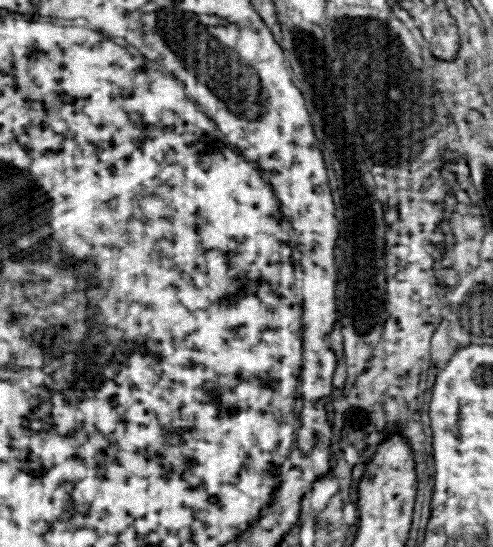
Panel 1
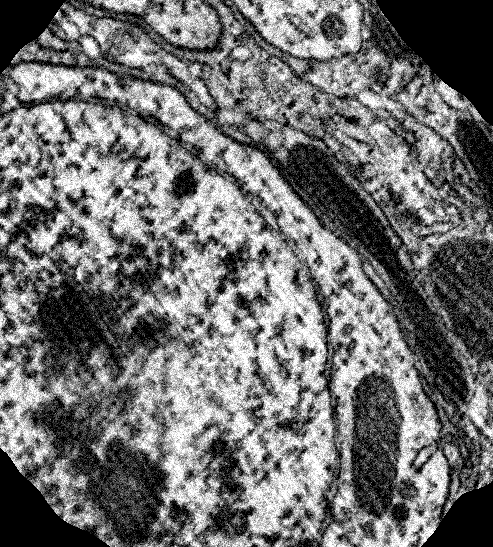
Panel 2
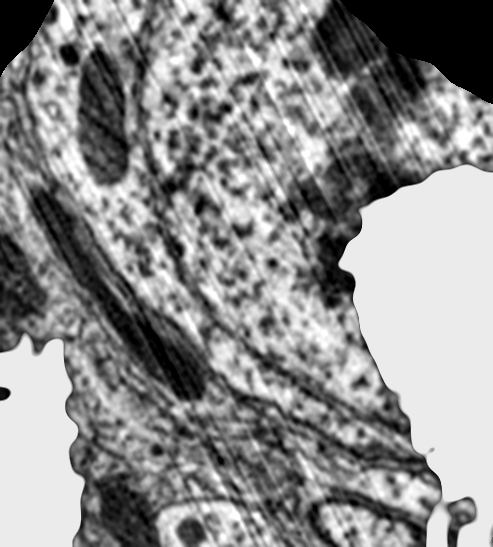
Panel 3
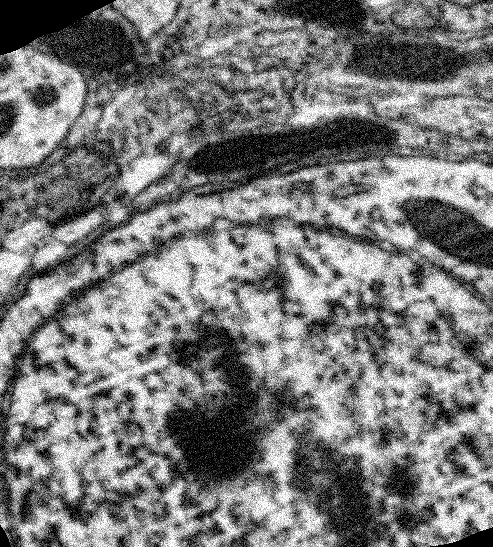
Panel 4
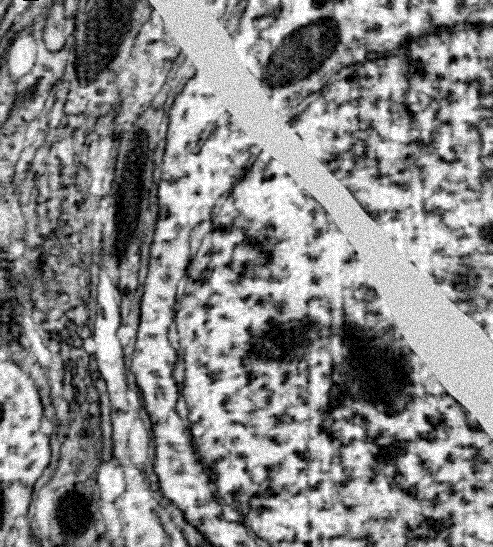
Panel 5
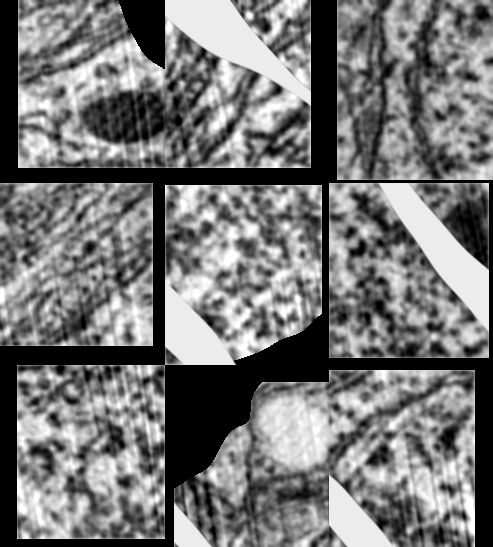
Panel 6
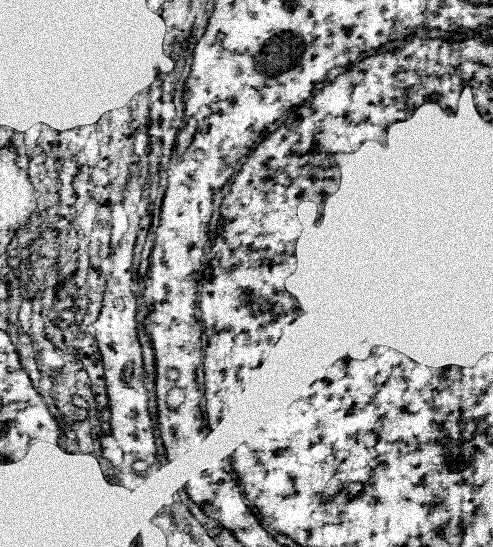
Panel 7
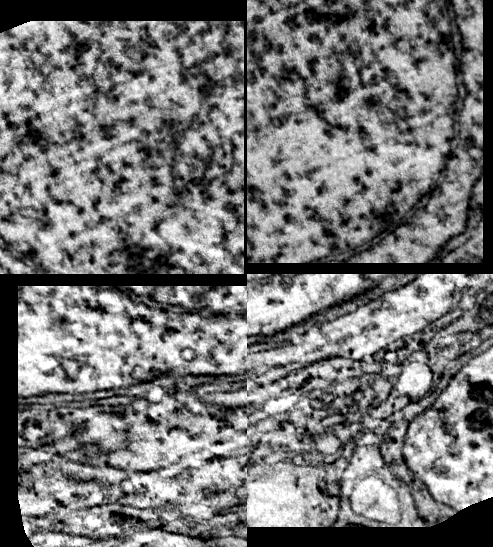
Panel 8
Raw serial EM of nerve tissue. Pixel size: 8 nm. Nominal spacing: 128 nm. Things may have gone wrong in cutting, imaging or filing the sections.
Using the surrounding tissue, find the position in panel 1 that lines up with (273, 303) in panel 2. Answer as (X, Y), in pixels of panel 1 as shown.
(242, 234)

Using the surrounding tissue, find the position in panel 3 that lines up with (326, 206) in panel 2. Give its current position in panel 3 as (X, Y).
(175, 349)

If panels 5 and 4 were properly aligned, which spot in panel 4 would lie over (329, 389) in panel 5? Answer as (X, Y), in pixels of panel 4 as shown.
(182, 400)

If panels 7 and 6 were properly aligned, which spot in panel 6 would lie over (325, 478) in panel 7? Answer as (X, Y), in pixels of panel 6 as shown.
(491, 101)

